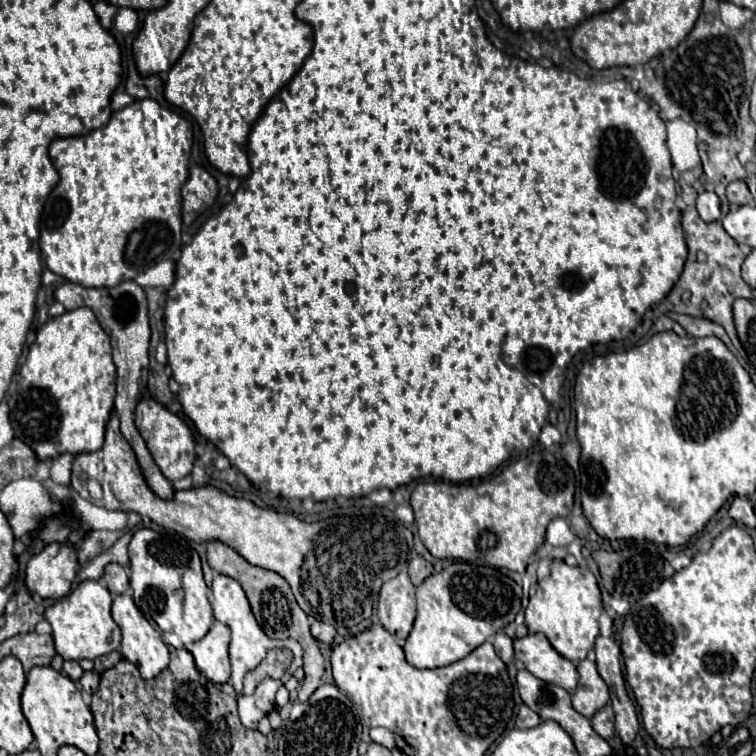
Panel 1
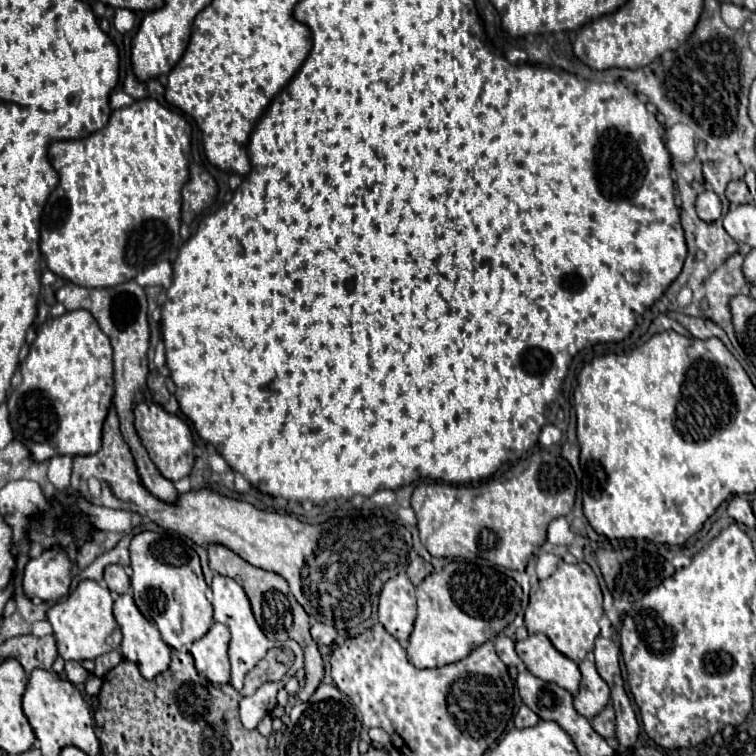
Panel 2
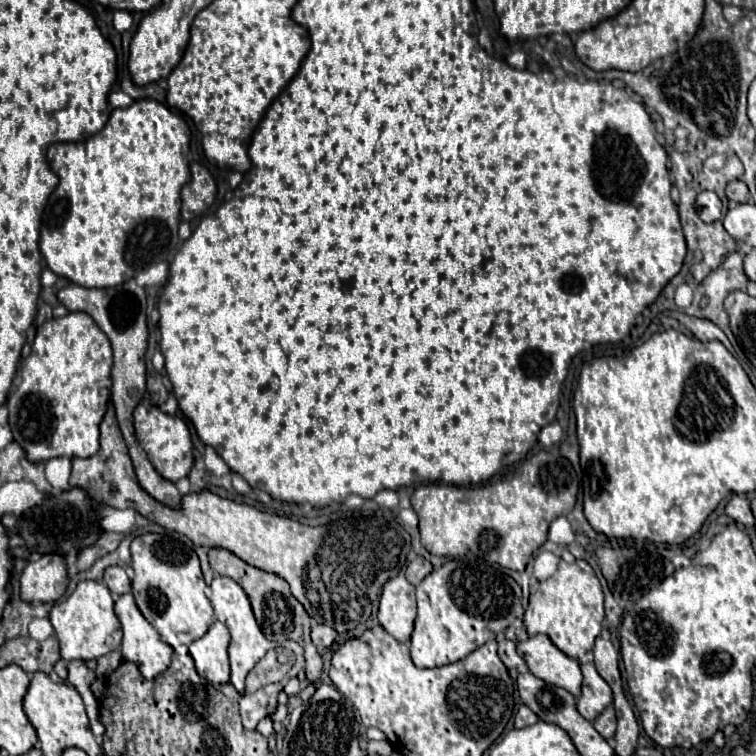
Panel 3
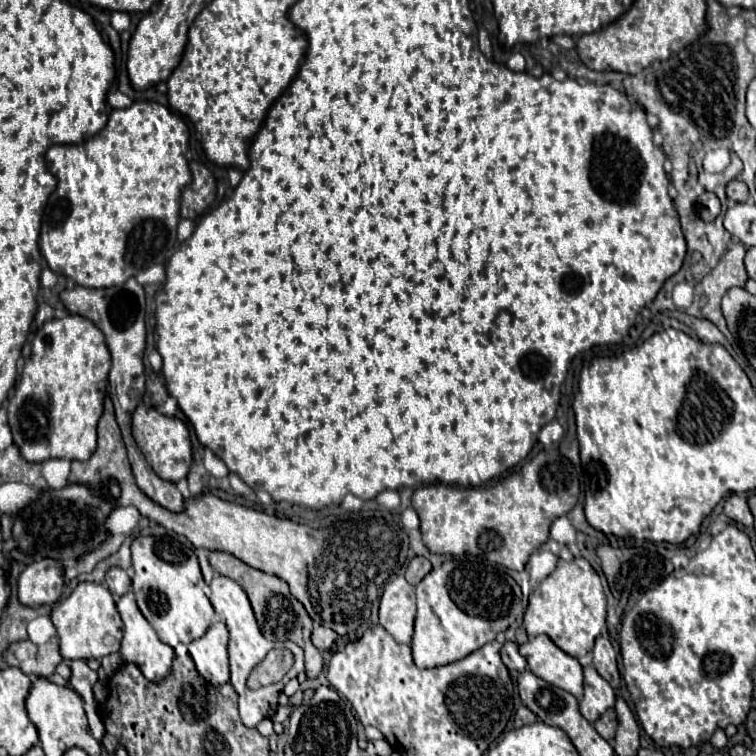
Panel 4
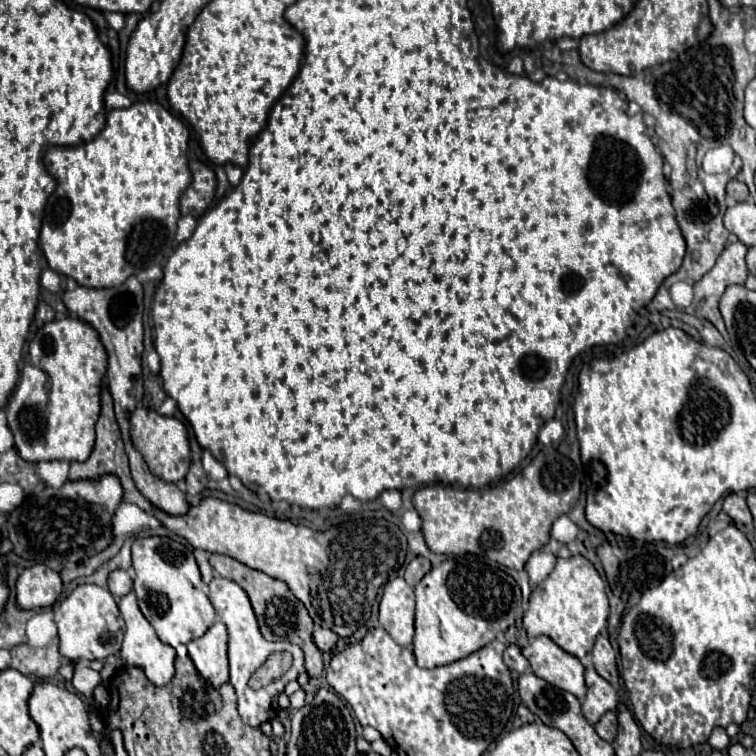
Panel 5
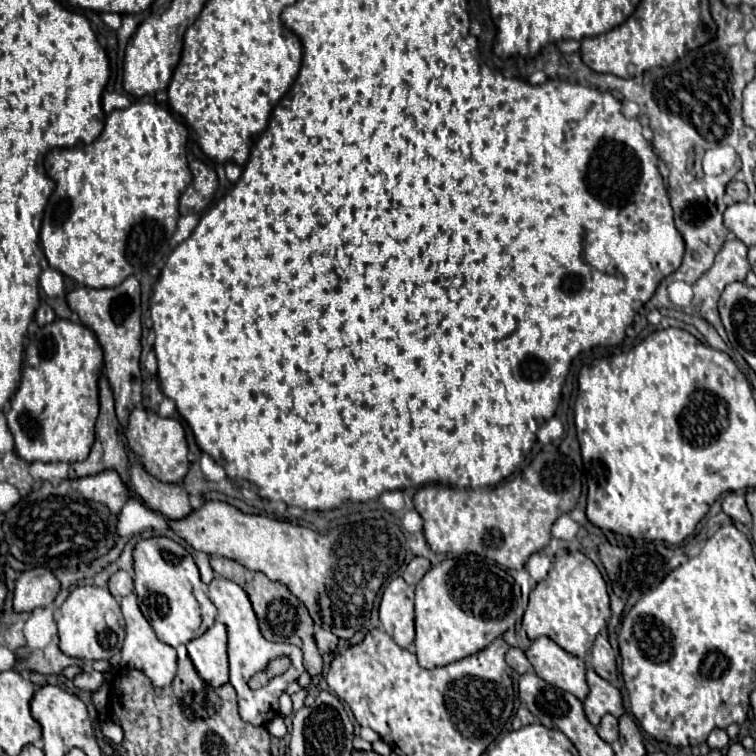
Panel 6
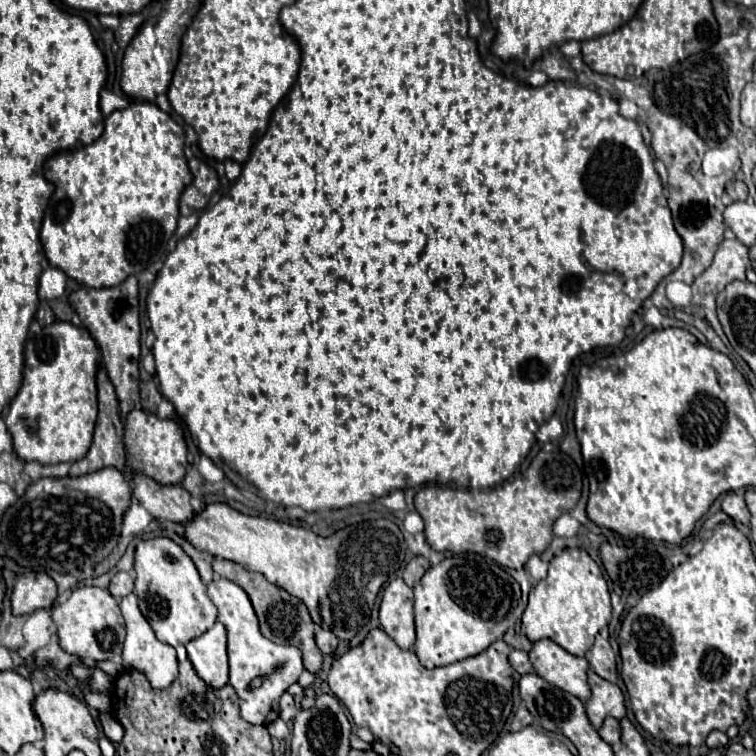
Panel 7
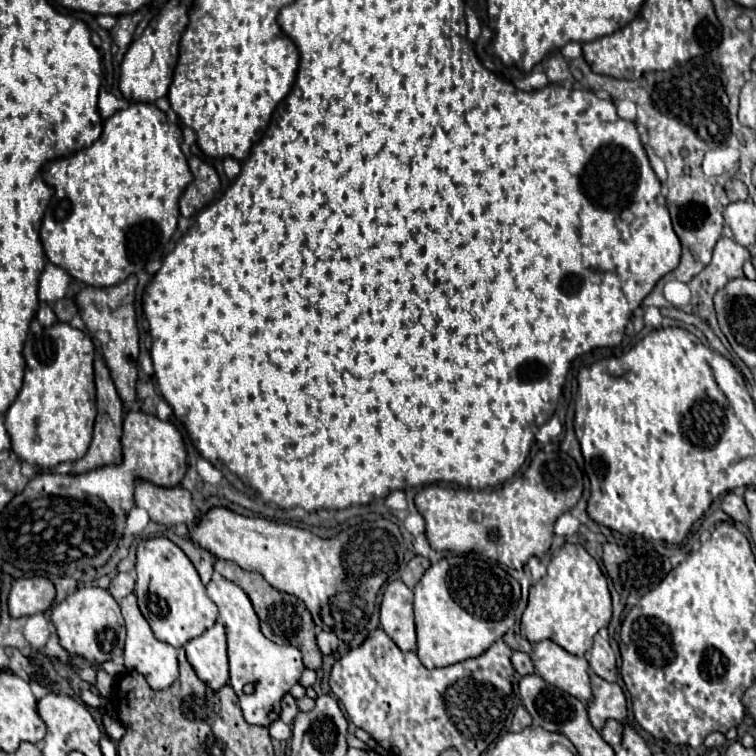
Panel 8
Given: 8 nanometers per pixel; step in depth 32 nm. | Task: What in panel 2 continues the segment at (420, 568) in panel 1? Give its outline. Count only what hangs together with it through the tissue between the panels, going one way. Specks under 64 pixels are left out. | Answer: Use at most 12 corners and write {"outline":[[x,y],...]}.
{"outline":[[422,556],[408,564],[408,578],[418,586],[430,572],[432,564]]}

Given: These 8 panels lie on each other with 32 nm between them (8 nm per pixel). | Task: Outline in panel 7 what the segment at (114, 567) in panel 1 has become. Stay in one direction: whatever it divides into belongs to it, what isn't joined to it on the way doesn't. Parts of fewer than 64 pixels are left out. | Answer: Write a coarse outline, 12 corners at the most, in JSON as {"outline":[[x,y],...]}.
{"outline":[[118,572],[110,580],[110,594],[122,600],[134,592],[134,578]]}

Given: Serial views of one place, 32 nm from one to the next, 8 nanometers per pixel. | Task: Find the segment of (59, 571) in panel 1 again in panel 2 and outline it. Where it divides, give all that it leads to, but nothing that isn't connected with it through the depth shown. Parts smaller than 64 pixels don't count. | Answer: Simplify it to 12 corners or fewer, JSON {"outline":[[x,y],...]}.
{"outline":[[62,548],[42,552],[24,570],[24,594],[60,600],[72,564]]}

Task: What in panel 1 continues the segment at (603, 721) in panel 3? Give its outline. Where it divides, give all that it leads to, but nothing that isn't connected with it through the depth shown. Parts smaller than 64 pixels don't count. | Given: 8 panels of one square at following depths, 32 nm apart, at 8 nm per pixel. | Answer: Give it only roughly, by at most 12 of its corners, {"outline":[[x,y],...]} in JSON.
{"outline":[[610,704],[590,722],[602,738],[614,736],[614,710]]}

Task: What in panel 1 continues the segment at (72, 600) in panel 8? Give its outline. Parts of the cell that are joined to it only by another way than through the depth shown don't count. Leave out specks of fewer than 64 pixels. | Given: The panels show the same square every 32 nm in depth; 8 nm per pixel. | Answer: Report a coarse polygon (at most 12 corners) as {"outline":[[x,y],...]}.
{"outline":[[84,580],[46,610],[56,652],[94,660],[120,646],[112,596]]}

